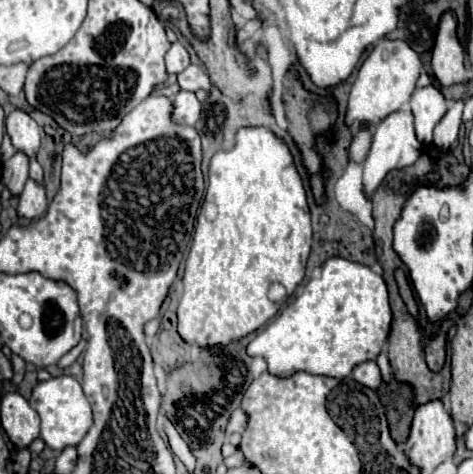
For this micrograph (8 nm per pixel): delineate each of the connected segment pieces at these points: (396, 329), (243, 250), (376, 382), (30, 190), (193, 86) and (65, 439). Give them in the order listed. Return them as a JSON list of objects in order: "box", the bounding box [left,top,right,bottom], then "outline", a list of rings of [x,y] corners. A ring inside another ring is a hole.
[{"box":[389,287,451,405],"outline":[[[389,287],[389,301],[393,309],[393,325],[391,325],[391,335],[389,335],[389,363],[393,369],[393,375],[399,383],[409,383],[415,391],[415,405],[423,405],[435,399],[445,399],[449,391],[449,381],[451,381],[451,369],[449,363],[439,373],[433,373],[427,363],[425,363],[425,351],[421,345],[421,337],[415,327],[409,327],[409,321],[403,319],[403,299],[397,291],[397,287]]]},{"box":[177,127,311,349],"outline":[[[243,127],[239,129],[235,147],[231,151],[219,151],[213,155],[211,165],[209,165],[209,187],[205,191],[205,201],[201,205],[201,213],[197,217],[197,227],[195,227],[195,235],[193,235],[193,245],[189,251],[189,259],[185,263],[185,275],[183,275],[183,297],[179,301],[179,309],[177,309],[177,331],[181,335],[181,339],[189,345],[197,345],[203,349],[209,347],[225,347],[231,341],[237,341],[253,331],[257,331],[259,327],[263,327],[267,321],[275,317],[278,311],[282,308],[283,303],[293,294],[295,287],[303,281],[305,277],[305,263],[311,251],[311,217],[309,217],[309,207],[307,207],[307,197],[305,197],[305,187],[303,181],[293,165],[293,157],[287,149],[287,145],[275,137],[269,129],[263,127]],[[271,285],[276,287],[282,286],[286,289],[287,298],[282,303],[269,301],[268,292],[271,290]]]},{"box":[353,361,381,389],"outline":[[[367,361],[367,363],[361,363],[353,369],[353,379],[363,383],[365,387],[371,387],[371,389],[377,389],[381,385],[381,373],[379,373],[379,367],[375,361]]]},{"box":[17,179,47,219],"outline":[[[33,179],[25,183],[23,193],[19,195],[19,205],[17,205],[17,215],[25,219],[39,219],[47,209],[47,199],[45,199],[45,187],[37,185]]]},{"box":[177,65,213,91],"outline":[[[189,65],[185,71],[179,73],[177,81],[179,81],[179,87],[187,89],[187,91],[197,91],[197,89],[211,91],[211,87],[213,87],[203,65]]]},{"box":[29,375,93,451],"outline":[[[69,375],[39,381],[33,387],[33,393],[29,397],[29,405],[41,417],[41,439],[45,441],[47,447],[57,449],[57,451],[61,451],[69,445],[77,445],[85,437],[85,433],[89,431],[89,427],[93,423],[91,405],[83,395],[81,385]]]}]

